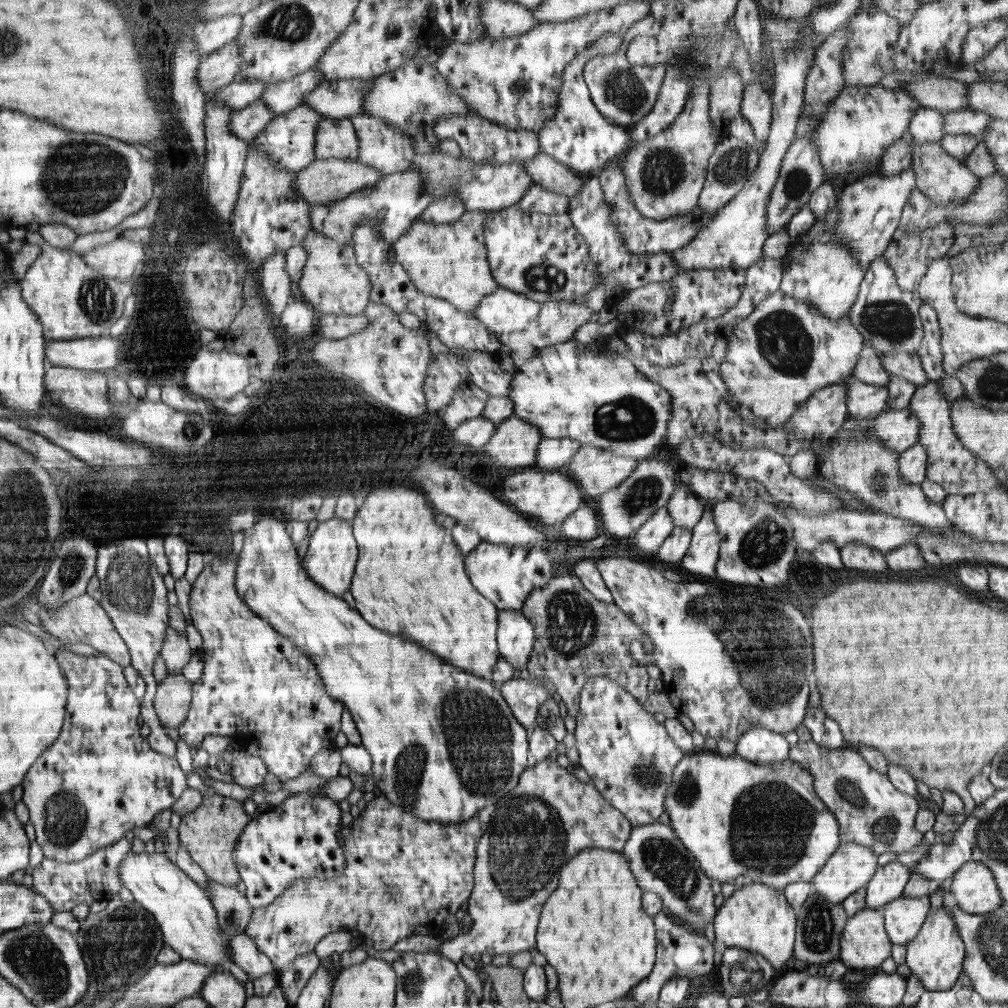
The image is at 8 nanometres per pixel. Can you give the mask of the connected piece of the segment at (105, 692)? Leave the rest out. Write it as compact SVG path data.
M63 647L55 653L56 659L59 662L60 673L66 680L68 686L68 697L65 707L65 716L60 736L56 737L56 741L43 752L34 765L31 766L30 772L24 777L23 798L22 803L26 804L29 812L29 820L35 828L36 842L41 846L43 854L46 858L56 859L62 862L72 862L84 860L86 857L92 856L98 849L116 844L120 839L123 839L128 832L135 826L149 826L152 819L158 812L172 808L183 795L186 789L186 778L180 770L176 757L168 758L168 755L162 754L156 749L152 749L151 744L148 744L142 736L140 736L140 726L138 726L138 712L140 712L140 702L134 696L134 692L129 688L127 681L123 676L123 668L119 663L107 658L103 655L88 656L88 658L76 655Z

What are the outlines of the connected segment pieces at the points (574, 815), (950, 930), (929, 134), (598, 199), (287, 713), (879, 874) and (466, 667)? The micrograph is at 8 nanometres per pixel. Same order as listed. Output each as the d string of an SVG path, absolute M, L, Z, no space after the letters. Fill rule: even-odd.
M556 760L538 761L532 769L520 774L519 784L505 794L494 806L490 826L484 842L476 846L476 890L472 889L472 898L468 899L468 912L472 917L472 928L467 935L461 935L451 943L443 941L438 947L438 954L457 963L462 956L488 953L511 954L536 951L538 918L548 896L558 888L562 866L574 858L580 850L600 848L622 853L631 836L632 822L622 811L612 807L595 786L584 784L576 776L562 768Z
M943 907L940 910L930 910L920 933L908 942L905 963L911 974L915 974L922 982L926 991L950 990L963 972L966 947L957 931L950 912Z
M920 107L914 111L908 133L921 143L926 141L941 141L946 135L944 132L944 114L937 110Z
M588 178L583 188L569 200L567 205L568 217L575 223L576 230L587 242L588 251L592 256L592 262L596 262L596 270L600 274L600 283L596 289L586 295L576 298L581 299L581 304L592 313L600 313L602 308L618 306L619 303L632 292L650 283L666 281L681 272L676 268L676 262L672 260L670 253L662 252L657 256L636 256L628 253L623 246L623 239L619 231L609 220L611 204L606 205L603 198L603 188L596 178Z
M230 551L214 554L212 560L204 565L196 583L191 586L190 616L204 640L202 647L195 653L203 661L203 674L193 684L195 697L192 698L192 709L178 728L178 733L188 746L196 748L200 748L204 737L210 734L235 738L242 732L251 736L258 740L258 756L264 760L268 772L286 782L288 778L302 774L312 756L322 748L334 748L334 738L340 732L340 714L344 713L344 706L338 704L326 690L311 656L307 656L295 646L292 639L284 637L268 621L260 618L240 597L236 586L236 566L238 555Z
M896 860L884 866L880 865L865 886L866 908L882 909L888 902L902 897L910 876L910 869Z
M380 488L365 496L362 507L352 522L358 540L359 560L351 581L351 593L355 609L380 630L388 630L406 636L420 646L440 654L451 666L467 674L489 678L501 658L498 646L499 609L471 582L464 570L466 558L454 544L450 530L438 526L432 514L432 506L424 500L416 488Z

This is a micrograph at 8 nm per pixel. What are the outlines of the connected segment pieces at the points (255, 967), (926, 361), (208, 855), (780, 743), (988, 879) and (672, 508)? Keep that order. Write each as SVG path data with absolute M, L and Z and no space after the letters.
M244 934L230 938L230 957L232 962L245 970L252 979L279 973L272 964L272 959L256 946L254 940L247 938Z
M929 305L921 306L919 318L922 322L924 337L916 353L920 356L921 366L928 374L929 380L937 380L945 374L942 368L944 354L940 348L940 323L937 320L937 313Z
M217 793L210 797L204 797L198 808L181 818L177 828L179 842L189 852L192 860L202 868L208 878L222 886L232 886L240 880L236 864L232 860L234 842L240 836L242 828L246 828L251 821L251 815L244 812L242 802L220 796Z
M754 728L738 739L735 754L748 762L768 766L787 760L790 748L784 735Z
M983 862L964 863L954 873L949 892L962 911L973 915L991 913L1004 904L994 874Z
M678 484L666 506L674 519L675 526L693 530L704 513L704 501L688 490L688 486Z

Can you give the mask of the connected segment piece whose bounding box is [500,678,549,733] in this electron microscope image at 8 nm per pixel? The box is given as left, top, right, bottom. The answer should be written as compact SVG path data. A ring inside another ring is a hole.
M520 678L504 682L500 688L507 698L508 706L511 706L512 715L518 722L527 728L528 733L537 729L540 706L543 706L549 698L544 682L534 686L534 684L528 684L528 681Z

